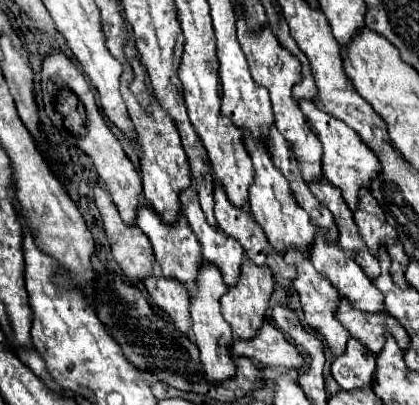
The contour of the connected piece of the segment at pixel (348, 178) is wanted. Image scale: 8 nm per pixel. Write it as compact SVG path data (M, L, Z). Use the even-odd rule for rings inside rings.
M299 99L299 107L301 107L303 115L307 117L313 133L317 135L317 139L323 145L323 175L325 175L325 179L329 179L333 185L337 185L343 191L345 203L351 209L355 209L359 189L369 187L369 181L379 171L379 159L373 155L373 151L363 143L363 139L359 139L359 135L349 125L345 125L341 119L335 119L333 115L319 109L315 105L315 101Z

